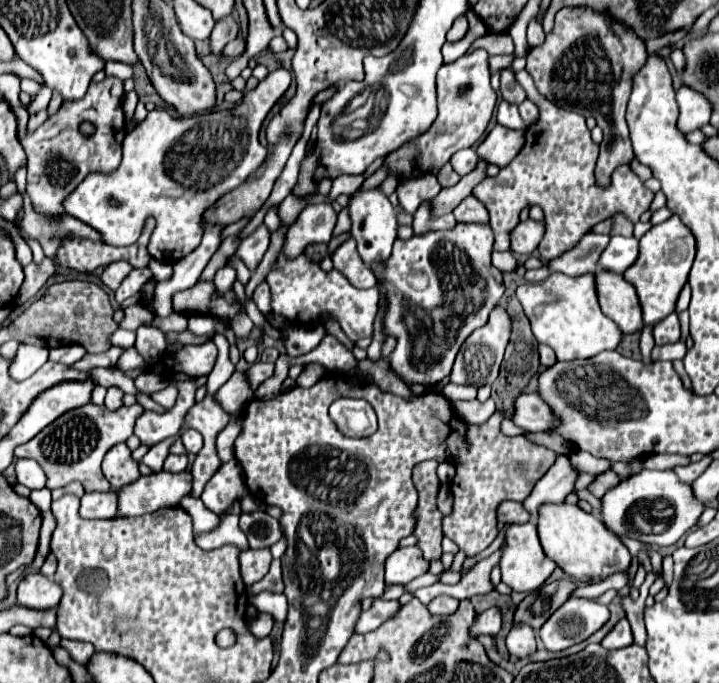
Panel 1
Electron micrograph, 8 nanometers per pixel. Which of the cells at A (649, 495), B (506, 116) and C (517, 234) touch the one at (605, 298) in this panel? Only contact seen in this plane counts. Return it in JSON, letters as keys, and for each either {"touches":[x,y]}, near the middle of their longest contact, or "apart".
{"A":"apart","B":"apart","C":"apart"}

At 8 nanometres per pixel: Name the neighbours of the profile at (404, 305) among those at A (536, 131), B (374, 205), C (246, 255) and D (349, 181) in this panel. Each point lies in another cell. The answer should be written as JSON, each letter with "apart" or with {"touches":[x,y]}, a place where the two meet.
{"A":{"touches":[493,235]},"B":{"touches":[387,258]},"C":"apart","D":"apart"}

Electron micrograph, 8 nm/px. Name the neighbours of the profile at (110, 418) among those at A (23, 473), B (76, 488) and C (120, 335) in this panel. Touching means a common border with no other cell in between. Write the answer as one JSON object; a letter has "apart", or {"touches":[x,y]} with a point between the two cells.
{"A":{"touches":[38,464]},"B":{"touches":[70,483]},"C":"apart"}

